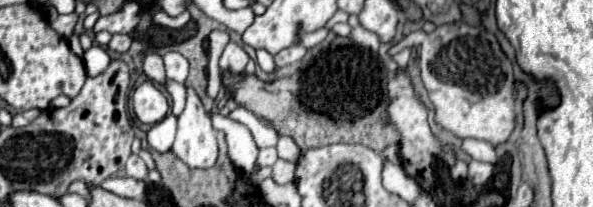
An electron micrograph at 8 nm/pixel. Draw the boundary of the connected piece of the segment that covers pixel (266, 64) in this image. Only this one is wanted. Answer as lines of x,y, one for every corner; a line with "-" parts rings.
257,51
257,65
265,71
265,73
273,73
277,69
273,57
267,51

